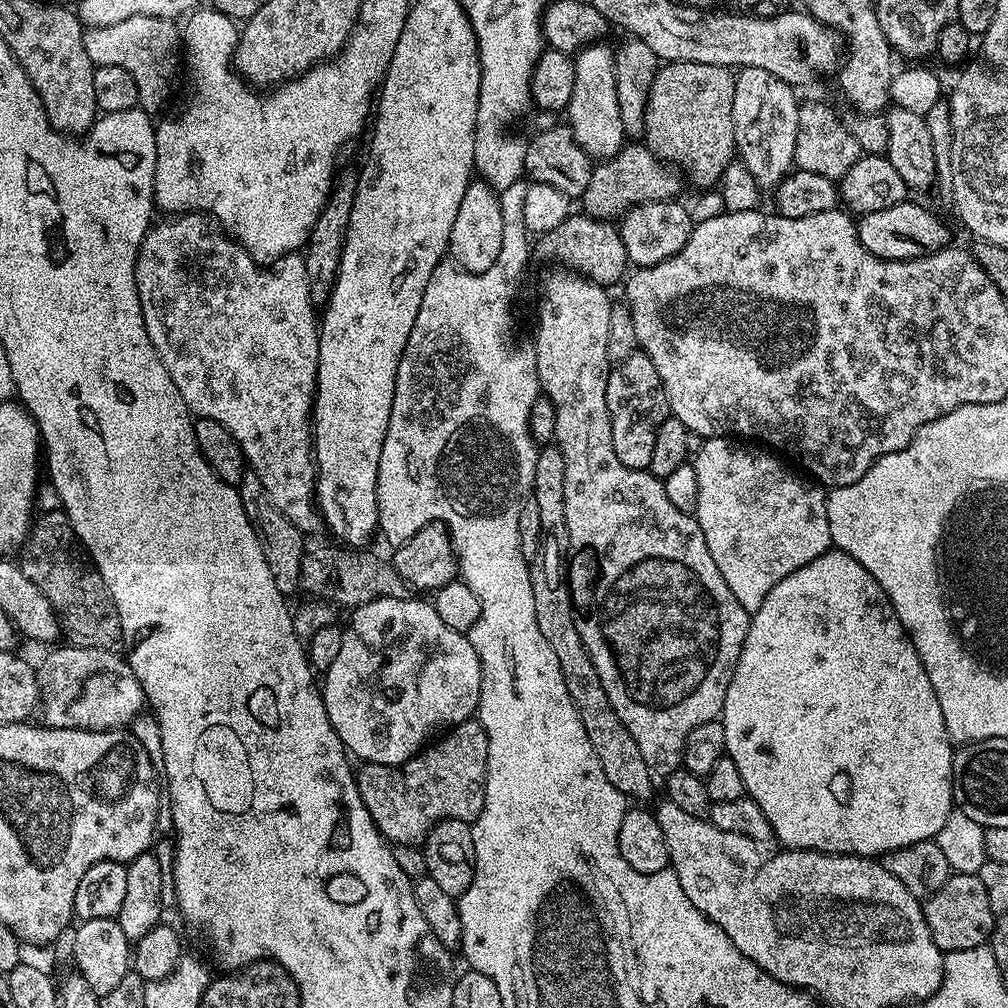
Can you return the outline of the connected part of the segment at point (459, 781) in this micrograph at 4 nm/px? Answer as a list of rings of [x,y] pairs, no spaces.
[[[473,718],[445,731],[435,743],[425,747],[423,751],[413,756],[405,764],[397,766],[394,764],[365,763],[361,767],[364,769],[361,772],[359,769],[355,773],[364,809],[368,811],[381,835],[395,845],[419,845],[427,836],[428,831],[439,820],[466,820],[471,822],[484,808],[487,753],[488,739],[484,733],[484,727],[480,725],[479,719]]]

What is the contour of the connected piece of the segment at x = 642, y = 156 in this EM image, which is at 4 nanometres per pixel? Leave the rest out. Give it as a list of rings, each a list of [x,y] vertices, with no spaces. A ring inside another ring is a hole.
[[[625,143],[618,155],[593,167],[590,186],[586,186],[582,197],[583,211],[597,218],[620,218],[633,204],[642,204],[646,200],[672,200],[679,197],[676,195],[680,192],[681,177],[675,174],[665,161],[650,150],[647,143]]]

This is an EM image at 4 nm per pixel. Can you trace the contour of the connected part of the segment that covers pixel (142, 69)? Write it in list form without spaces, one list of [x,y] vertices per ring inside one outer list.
[[[135,16],[126,18],[122,22],[114,22],[101,28],[93,28],[84,33],[84,49],[93,65],[122,66],[138,82],[139,107],[149,114],[157,114],[164,108],[168,95],[172,92],[172,79],[176,76],[176,47],[181,47],[182,36],[177,25],[170,20],[163,20],[157,16]]]

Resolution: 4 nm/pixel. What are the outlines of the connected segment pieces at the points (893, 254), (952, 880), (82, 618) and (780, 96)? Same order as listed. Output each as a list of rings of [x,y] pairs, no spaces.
[[[905,202],[890,206],[886,210],[865,212],[859,217],[856,233],[860,244],[883,260],[913,260],[938,252],[949,243],[948,228],[932,212],[927,212],[920,204]]]
[[[949,875],[947,882],[923,901],[922,907],[926,922],[930,926],[930,934],[935,938],[940,951],[945,954],[988,944],[992,931],[996,929],[996,915],[990,906],[986,886],[980,881],[979,875]]]
[[[62,510],[55,511],[44,512],[38,518],[36,516],[29,527],[18,552],[22,574],[26,574],[26,578],[30,578],[30,582],[34,582],[42,594],[46,594],[60,619],[63,639],[71,647],[117,651],[124,635],[108,587],[102,582],[91,556],[84,551],[84,545],[74,534],[66,513]]]
[[[741,68],[734,94],[734,138],[738,156],[760,190],[775,189],[796,163],[796,139],[800,133],[800,109],[793,85],[761,68]]]

